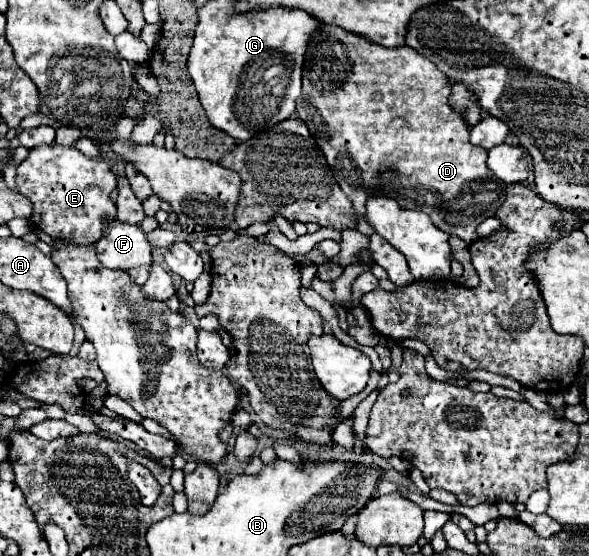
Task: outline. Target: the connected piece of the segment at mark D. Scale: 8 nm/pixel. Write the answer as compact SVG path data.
M321 24L309 38L305 62L303 62L303 94L297 100L297 116L307 124L311 136L321 148L337 184L351 198L353 208L359 216L365 214L365 202L375 192L379 174L387 170L397 172L395 188L393 182L381 192L389 194L405 210L421 210L431 222L457 236L465 242L477 240L475 228L495 216L505 200L505 184L497 180L485 160L487 150L469 144L469 128L453 108L449 108L447 98L451 84L445 82L437 66L421 56L419 52L399 46L385 48L369 44L361 36L353 36L337 26Z

